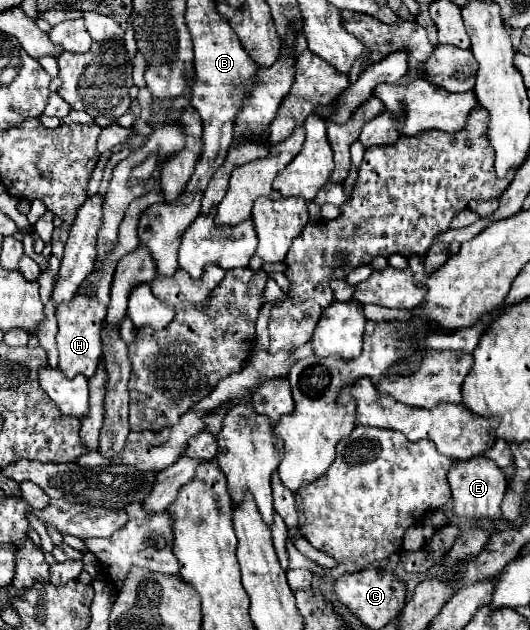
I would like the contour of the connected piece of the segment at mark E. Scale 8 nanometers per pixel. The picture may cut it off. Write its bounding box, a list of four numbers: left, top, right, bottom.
[447,456,507,518]

